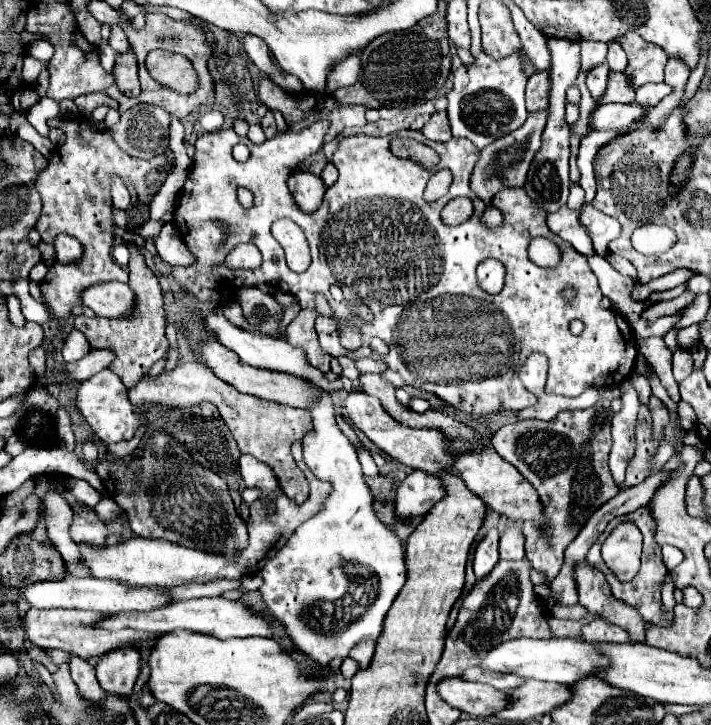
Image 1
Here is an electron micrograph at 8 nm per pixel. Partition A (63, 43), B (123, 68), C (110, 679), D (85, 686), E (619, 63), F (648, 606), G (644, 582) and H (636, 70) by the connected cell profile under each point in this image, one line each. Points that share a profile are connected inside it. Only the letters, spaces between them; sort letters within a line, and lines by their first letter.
A
B
C
D
E
F G
H

